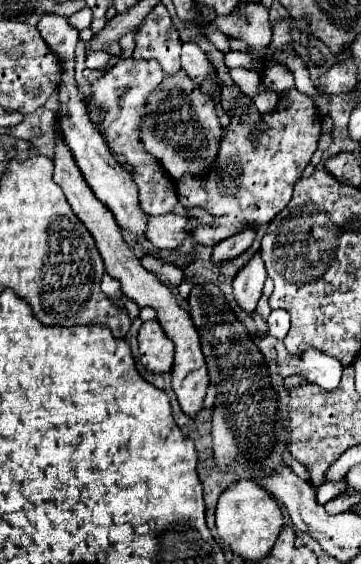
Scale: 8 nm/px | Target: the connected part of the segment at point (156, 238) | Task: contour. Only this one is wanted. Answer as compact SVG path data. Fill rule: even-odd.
M174 213L150 217L144 237L158 249L176 249L180 241L184 241L188 235L186 231L188 217L180 217Z

